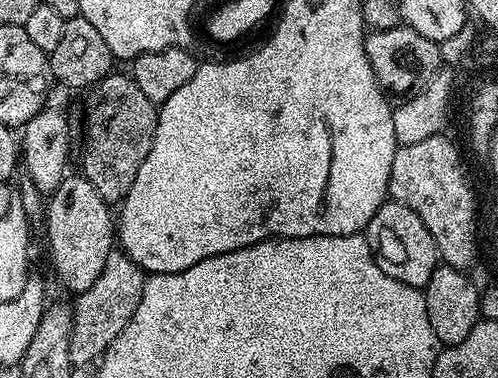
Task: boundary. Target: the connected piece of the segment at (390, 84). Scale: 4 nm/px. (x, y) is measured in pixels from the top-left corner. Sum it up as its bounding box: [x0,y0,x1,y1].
[364,24,442,95]

